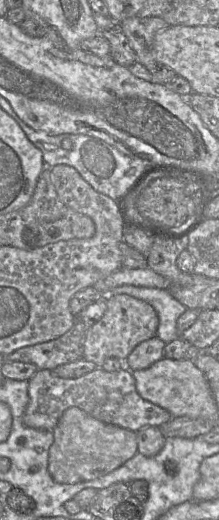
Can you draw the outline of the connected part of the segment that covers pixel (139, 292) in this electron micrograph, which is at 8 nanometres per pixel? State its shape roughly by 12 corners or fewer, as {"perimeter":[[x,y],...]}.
{"perimeter":[[124,285],[126,294],[150,304],[165,344],[179,337],[177,320],[188,308],[168,290]]}

